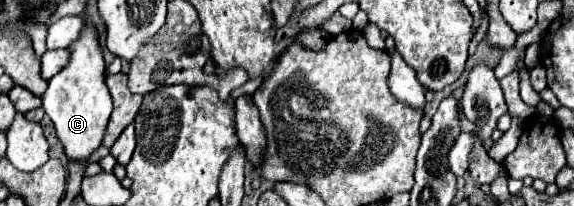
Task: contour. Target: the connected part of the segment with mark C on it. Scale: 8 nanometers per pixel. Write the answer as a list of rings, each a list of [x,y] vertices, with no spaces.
[[[85,23],[79,39],[69,45],[69,63],[49,81],[41,99],[45,113],[55,123],[57,137],[63,143],[67,157],[85,161],[101,145],[113,109],[111,95],[105,85],[105,59],[99,45],[99,33],[91,23]]]

